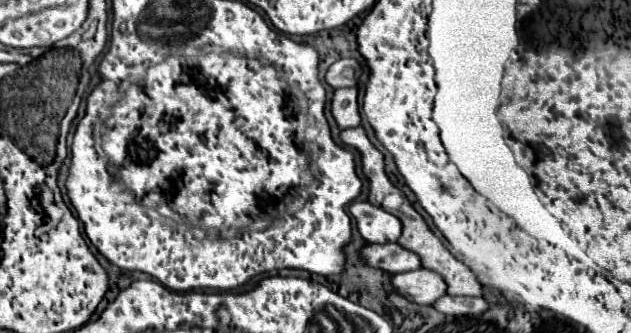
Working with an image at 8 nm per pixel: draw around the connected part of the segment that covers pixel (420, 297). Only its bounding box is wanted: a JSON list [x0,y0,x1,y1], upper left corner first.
[392,268,446,304]

